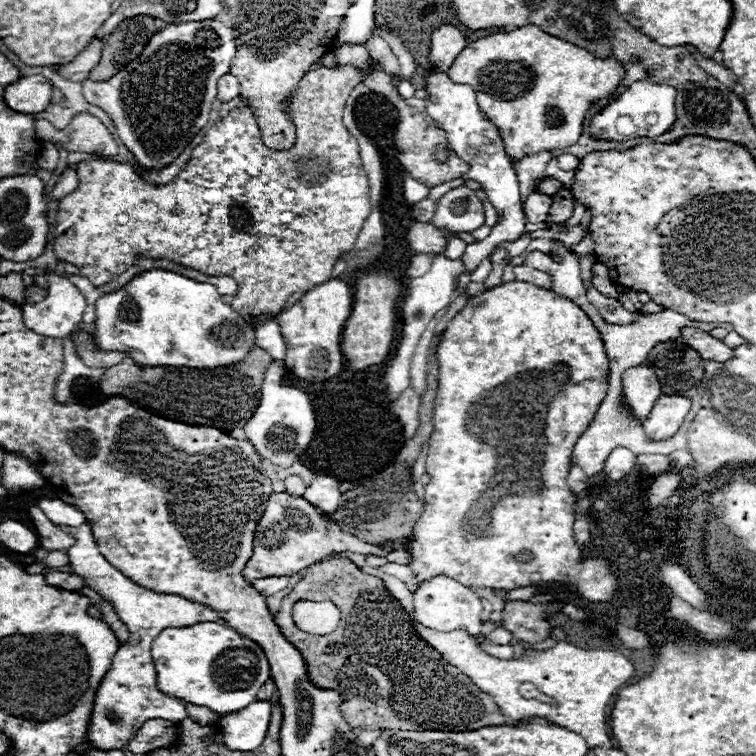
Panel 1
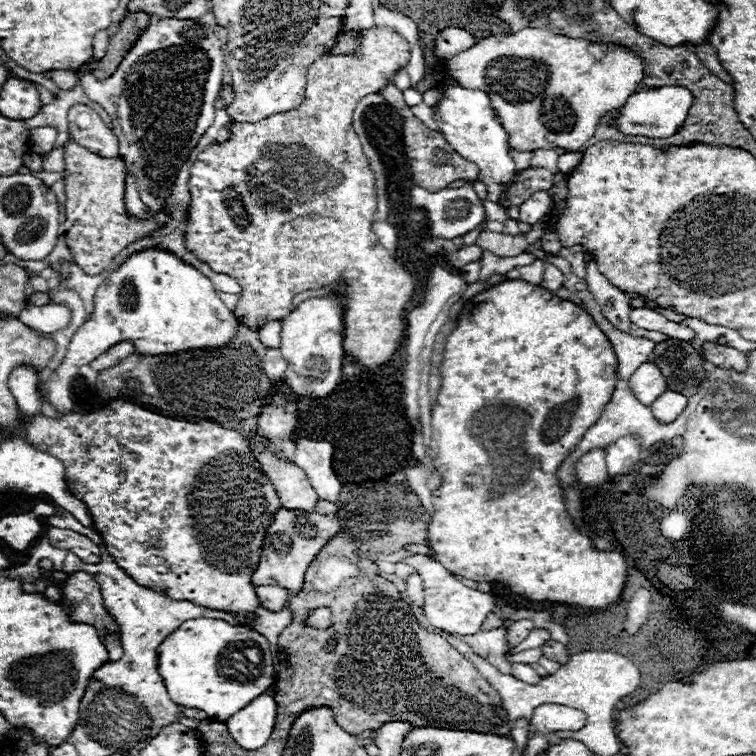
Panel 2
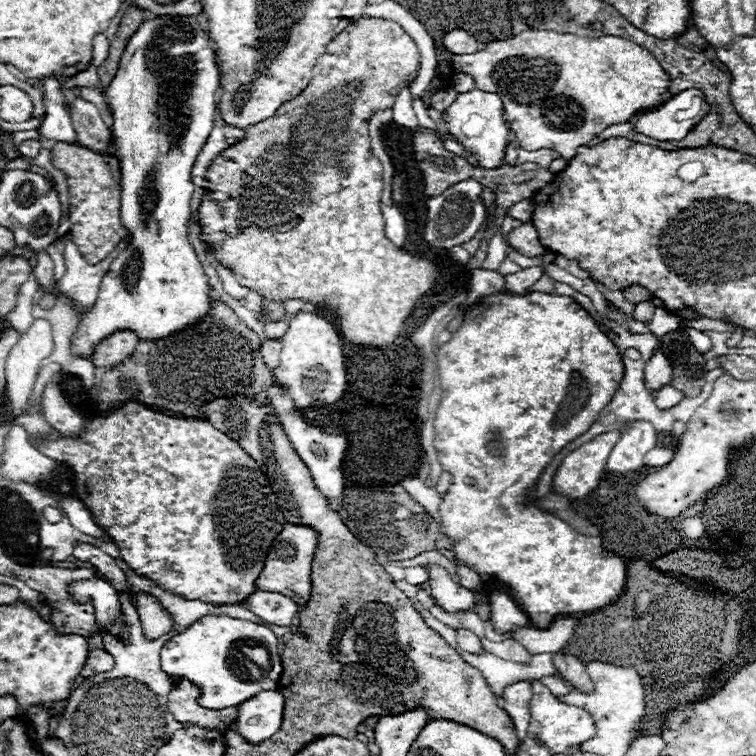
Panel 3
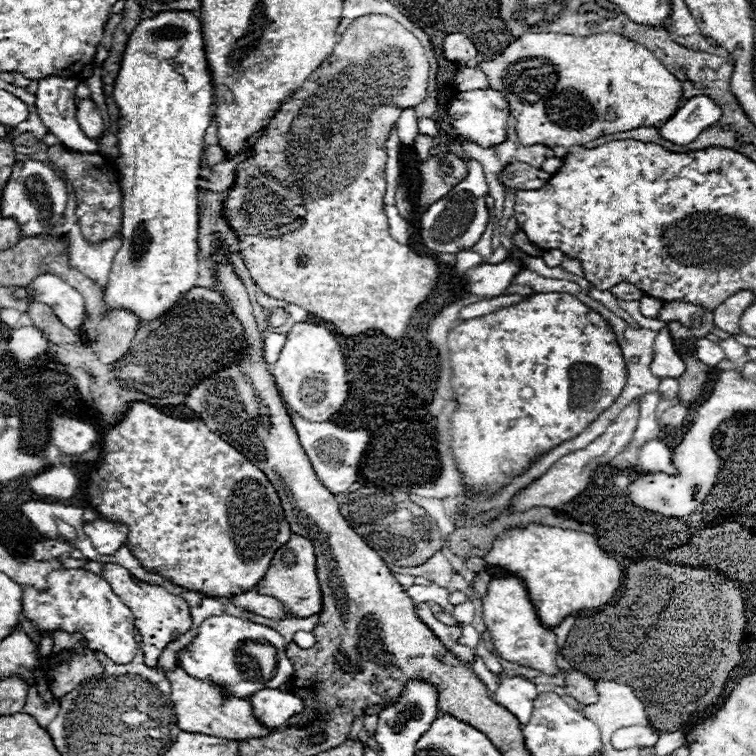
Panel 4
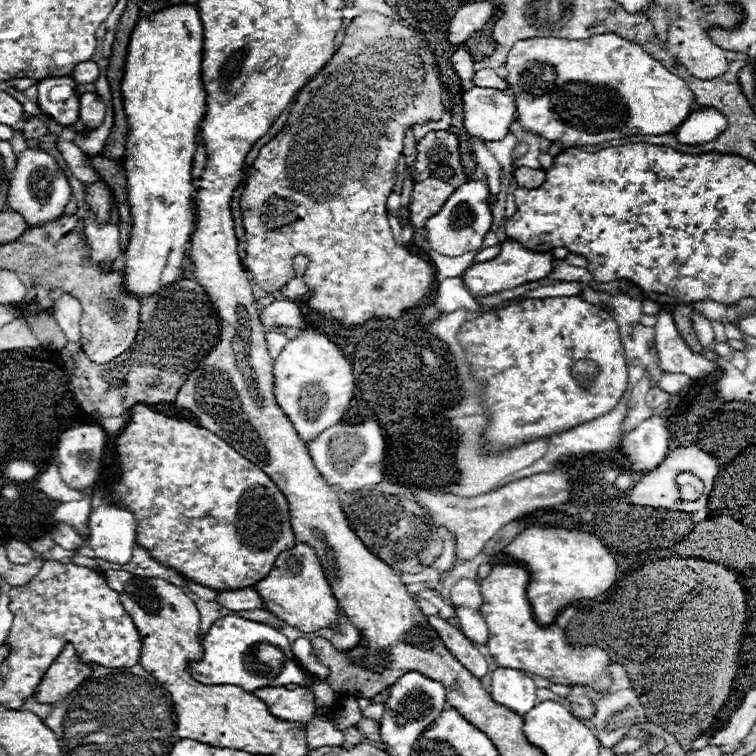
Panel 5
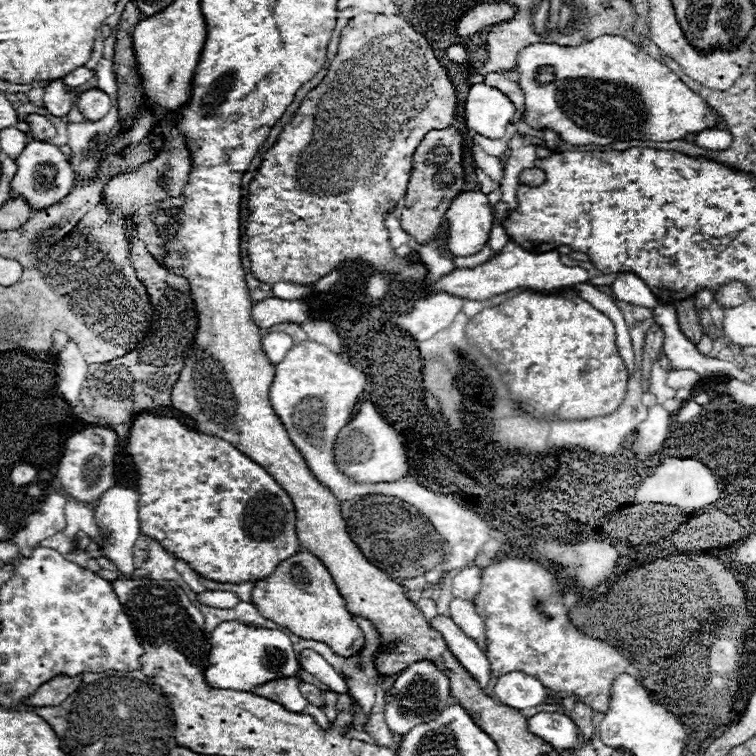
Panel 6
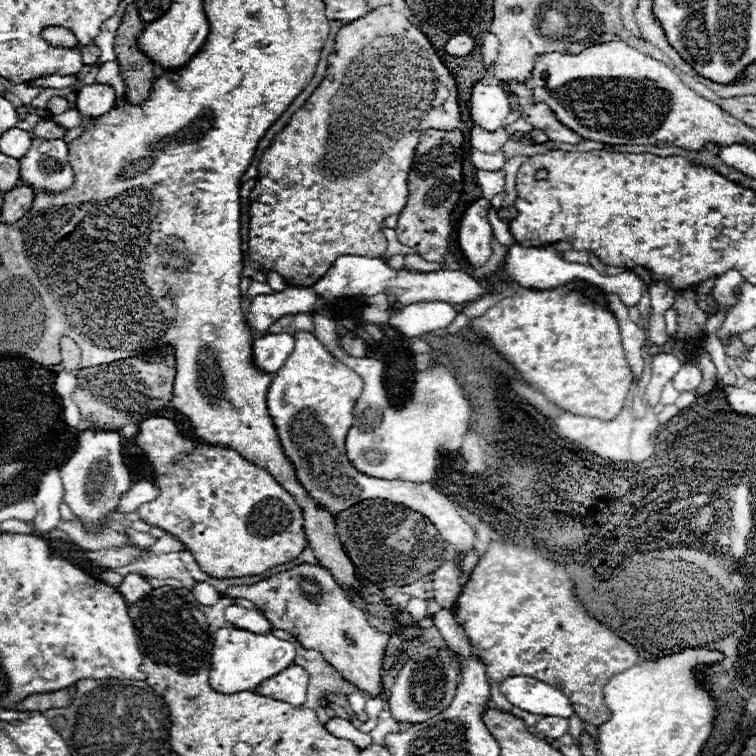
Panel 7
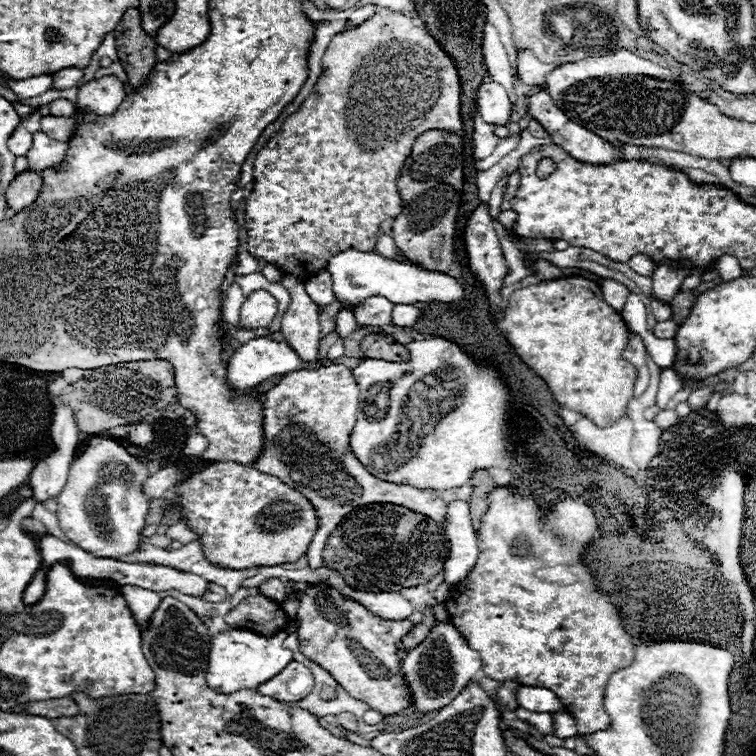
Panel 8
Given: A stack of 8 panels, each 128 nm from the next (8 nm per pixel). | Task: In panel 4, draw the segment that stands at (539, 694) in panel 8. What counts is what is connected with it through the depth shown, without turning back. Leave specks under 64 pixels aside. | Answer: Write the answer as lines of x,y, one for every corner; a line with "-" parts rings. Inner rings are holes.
480,642
478,644
478,650
480,650
480,658
484,660
484,664
492,670
492,672
500,672
502,670
502,666
500,666
500,662
498,662
498,658
490,652
490,650
486,650
486,646
-
506,678
500,682
498,690
492,694
494,702
510,710
518,718
520,726
526,726
526,722
530,720
536,696
538,696
536,684
524,678

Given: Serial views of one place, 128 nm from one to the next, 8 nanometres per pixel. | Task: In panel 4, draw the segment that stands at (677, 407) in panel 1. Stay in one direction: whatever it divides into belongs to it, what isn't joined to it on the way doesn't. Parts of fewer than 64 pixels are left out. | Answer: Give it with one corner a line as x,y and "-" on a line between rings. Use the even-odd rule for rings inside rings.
664,378
660,380
660,386
658,386
658,392
664,400
674,400
678,398
678,380
676,378

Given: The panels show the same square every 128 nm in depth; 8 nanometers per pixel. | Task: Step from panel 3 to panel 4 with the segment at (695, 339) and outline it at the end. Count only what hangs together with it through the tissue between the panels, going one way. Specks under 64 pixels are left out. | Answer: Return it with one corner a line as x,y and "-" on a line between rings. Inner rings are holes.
700,338
698,340
698,358
702,362
706,362
708,366
716,366
724,358
724,352
716,342
712,342
708,338

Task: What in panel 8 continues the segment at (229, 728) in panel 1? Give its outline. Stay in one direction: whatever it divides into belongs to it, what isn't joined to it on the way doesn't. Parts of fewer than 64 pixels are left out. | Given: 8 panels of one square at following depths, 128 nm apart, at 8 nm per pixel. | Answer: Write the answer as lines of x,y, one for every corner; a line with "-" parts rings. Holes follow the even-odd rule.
290,662
286,670
282,670
278,676
270,678
270,682
264,682
256,690
262,696
270,696
280,702
298,702
306,694
310,694
312,686
314,686
312,672
300,662

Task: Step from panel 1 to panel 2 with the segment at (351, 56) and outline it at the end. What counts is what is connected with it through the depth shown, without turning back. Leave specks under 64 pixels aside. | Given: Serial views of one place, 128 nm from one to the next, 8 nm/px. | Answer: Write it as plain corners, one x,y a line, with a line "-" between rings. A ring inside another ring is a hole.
340,32
336,46
332,48
334,54
354,54
354,50
358,50
360,46
360,32

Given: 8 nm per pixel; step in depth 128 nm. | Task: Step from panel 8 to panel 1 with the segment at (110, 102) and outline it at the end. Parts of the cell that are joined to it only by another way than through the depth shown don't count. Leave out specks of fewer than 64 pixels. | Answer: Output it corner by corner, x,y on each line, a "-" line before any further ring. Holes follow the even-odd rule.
76,114
64,130
56,130
50,122
38,120
36,134
40,140
50,140
68,152
86,152
96,156
118,154
118,144
114,136
92,114

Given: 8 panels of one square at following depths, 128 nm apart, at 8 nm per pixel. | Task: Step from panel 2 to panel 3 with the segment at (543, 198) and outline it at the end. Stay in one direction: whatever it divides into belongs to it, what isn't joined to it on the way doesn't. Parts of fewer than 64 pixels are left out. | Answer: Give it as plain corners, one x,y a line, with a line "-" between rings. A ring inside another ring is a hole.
526,198
526,200
518,202
518,204
514,204
514,206
508,210
508,216
516,218
516,220
520,220
520,222
530,222
530,220
532,220
532,210
534,210
532,198

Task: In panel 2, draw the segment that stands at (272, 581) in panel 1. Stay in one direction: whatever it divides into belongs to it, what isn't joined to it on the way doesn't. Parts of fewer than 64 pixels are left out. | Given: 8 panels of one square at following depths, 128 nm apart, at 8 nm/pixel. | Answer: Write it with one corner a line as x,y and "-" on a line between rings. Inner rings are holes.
256,586
256,594
260,604
268,610
280,610
288,600
288,590
278,586

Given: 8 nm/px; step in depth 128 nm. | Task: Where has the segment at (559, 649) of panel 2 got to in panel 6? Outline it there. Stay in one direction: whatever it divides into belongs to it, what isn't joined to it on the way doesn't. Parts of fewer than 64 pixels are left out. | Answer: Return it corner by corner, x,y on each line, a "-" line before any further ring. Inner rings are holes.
576,702
576,706
574,706
574,710
570,712
570,718
576,722
576,726
578,726
578,730
582,732
582,736
586,738
586,740
590,740
592,736
594,736
594,732
596,732
596,728
594,728
594,724
592,724
592,710
590,710
590,706
586,706
584,702

